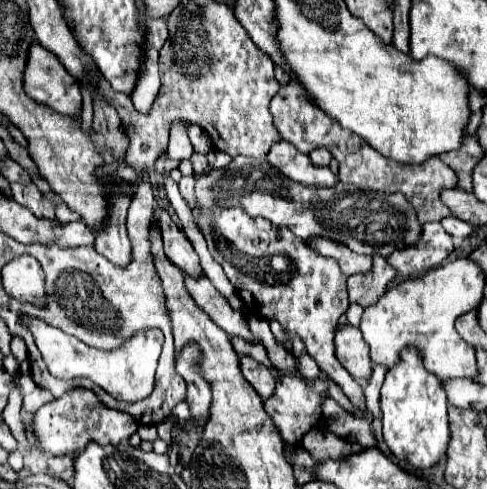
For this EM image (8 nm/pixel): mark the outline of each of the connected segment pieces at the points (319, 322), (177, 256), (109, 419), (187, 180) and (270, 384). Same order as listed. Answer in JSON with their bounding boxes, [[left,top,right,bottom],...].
[[199,207,365,413],[153,207,203,277],[31,389,139,455],[179,175,195,209],[239,355,277,399]]

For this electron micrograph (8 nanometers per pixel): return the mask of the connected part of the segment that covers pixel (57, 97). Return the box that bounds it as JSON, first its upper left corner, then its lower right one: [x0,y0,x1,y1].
[23,43,81,115]

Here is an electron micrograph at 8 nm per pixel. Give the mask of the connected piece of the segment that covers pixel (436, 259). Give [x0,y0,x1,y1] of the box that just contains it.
[387,223,455,279]

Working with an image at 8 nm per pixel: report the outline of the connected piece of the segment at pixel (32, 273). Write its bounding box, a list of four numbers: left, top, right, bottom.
[3,257,45,305]

